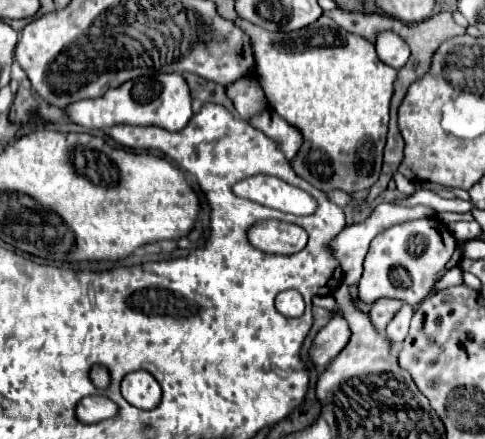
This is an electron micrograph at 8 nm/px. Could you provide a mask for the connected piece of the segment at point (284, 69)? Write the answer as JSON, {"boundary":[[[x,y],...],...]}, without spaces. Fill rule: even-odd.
{"boundary":[[[321,16],[315,24],[301,28],[299,32],[269,32],[247,20],[235,22],[253,42],[257,80],[271,108],[303,132],[305,142],[291,162],[293,170],[319,190],[341,188],[351,194],[369,190],[377,182],[383,166],[383,146],[387,140],[389,106],[397,70],[379,60],[375,46],[369,40],[343,30],[329,16]]]}

